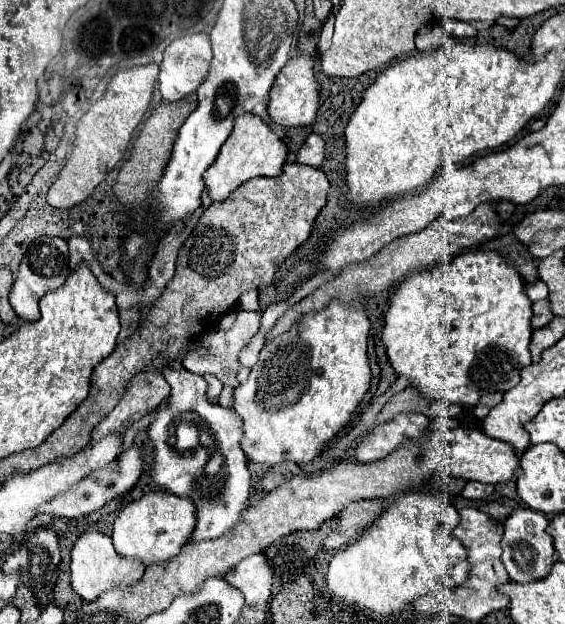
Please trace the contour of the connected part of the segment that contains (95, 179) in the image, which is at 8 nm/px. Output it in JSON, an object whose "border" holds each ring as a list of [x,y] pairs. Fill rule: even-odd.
{"border":[[[149,63],[143,67],[121,69],[113,75],[105,95],[95,105],[91,105],[91,109],[77,123],[73,153],[47,193],[47,203],[51,207],[71,209],[83,203],[93,193],[93,189],[105,181],[107,173],[123,159],[135,127],[141,123],[145,111],[149,109],[157,73],[159,65]]]}

